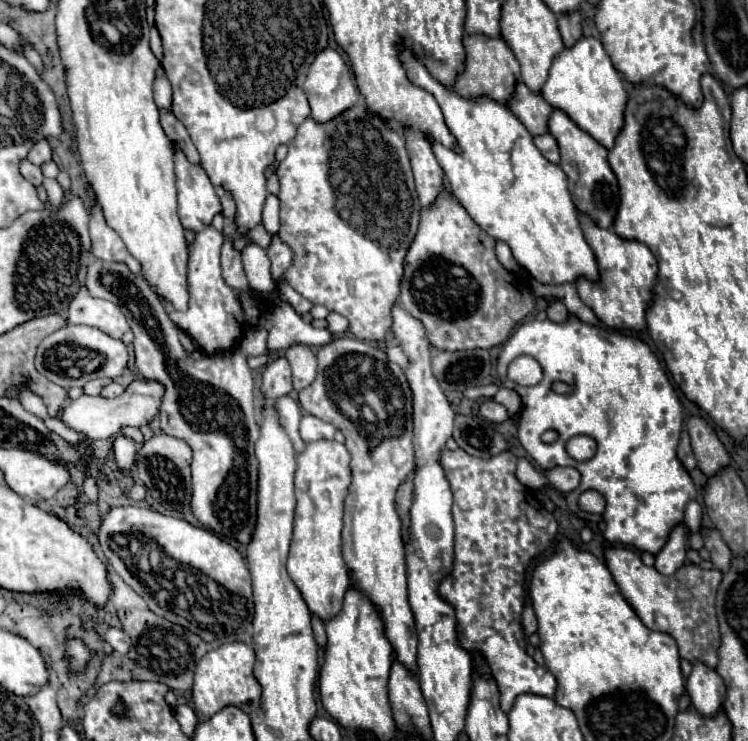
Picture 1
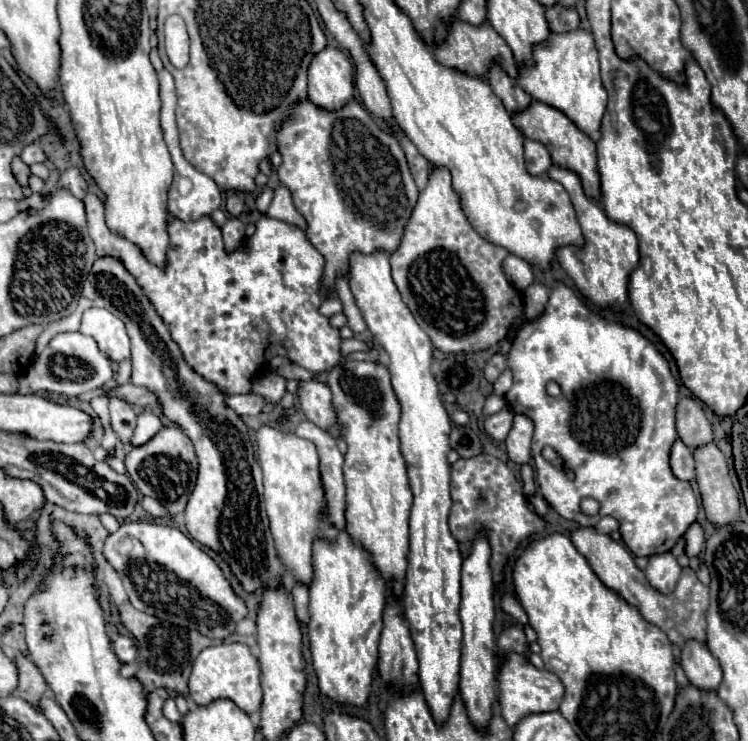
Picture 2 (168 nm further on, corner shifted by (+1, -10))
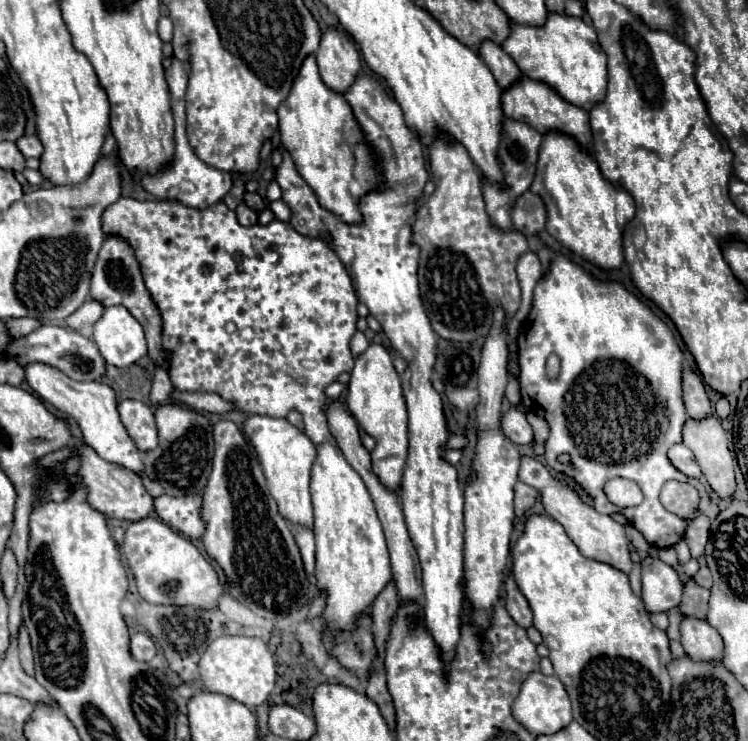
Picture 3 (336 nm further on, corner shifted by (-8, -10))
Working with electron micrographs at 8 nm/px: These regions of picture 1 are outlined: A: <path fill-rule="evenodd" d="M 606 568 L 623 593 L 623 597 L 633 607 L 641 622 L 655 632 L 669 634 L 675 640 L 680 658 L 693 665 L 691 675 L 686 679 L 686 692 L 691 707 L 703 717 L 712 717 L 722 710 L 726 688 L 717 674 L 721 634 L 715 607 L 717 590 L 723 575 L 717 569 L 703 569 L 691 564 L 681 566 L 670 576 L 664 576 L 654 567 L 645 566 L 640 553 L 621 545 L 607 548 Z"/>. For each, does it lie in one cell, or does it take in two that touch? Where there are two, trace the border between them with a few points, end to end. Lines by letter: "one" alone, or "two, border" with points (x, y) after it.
A: two, border (692, 664), (695, 661), (701, 661), (715, 669)

